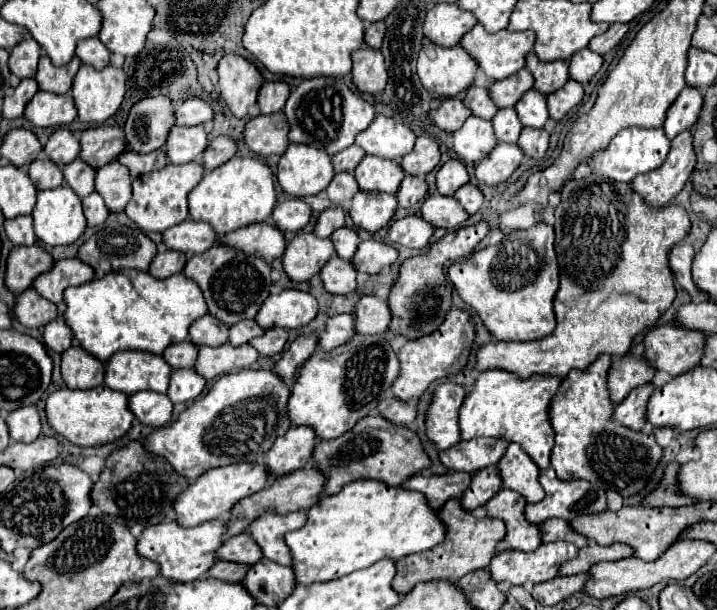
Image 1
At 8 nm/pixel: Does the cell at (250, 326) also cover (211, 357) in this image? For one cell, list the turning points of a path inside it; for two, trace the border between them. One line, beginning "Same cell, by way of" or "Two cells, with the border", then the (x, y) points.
Two cells, with the border (229, 341), (232, 343), (232, 346), (242, 346), (242, 344), (250, 343)

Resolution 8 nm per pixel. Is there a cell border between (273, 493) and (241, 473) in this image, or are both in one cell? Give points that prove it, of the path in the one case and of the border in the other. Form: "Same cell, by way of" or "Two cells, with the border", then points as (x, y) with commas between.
Two cells, with the border (226, 519), (230, 510), (236, 505), (236, 502), (265, 488), (269, 484), (270, 479)

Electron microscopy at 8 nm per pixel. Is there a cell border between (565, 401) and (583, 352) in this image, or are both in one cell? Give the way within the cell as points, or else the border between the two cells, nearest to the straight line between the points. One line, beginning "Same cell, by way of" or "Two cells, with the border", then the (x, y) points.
Two cells, with the border (561, 379), (564, 379), (572, 370), (585, 370), (594, 360), (596, 360), (596, 358), (598, 358), (598, 356), (609, 354), (611, 357)

